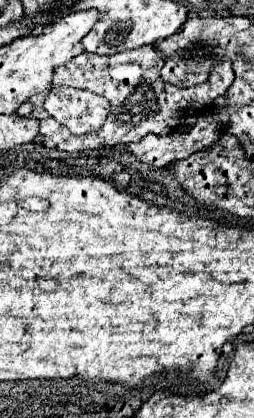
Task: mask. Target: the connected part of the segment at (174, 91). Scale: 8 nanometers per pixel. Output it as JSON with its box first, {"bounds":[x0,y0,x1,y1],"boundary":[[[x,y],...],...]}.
{"bounds":[31,46,233,153],"boundary":[[[141,46],[139,50],[127,50],[119,52],[115,56],[95,56],[95,54],[79,54],[71,58],[67,64],[59,66],[53,74],[53,86],[75,86],[83,90],[91,90],[95,94],[101,94],[111,104],[111,114],[105,120],[105,126],[97,134],[73,136],[67,132],[65,126],[51,120],[51,116],[43,108],[43,100],[47,98],[47,92],[31,96],[33,112],[31,116],[39,120],[39,134],[43,136],[43,144],[47,148],[70,153],[84,152],[87,150],[99,150],[103,146],[115,146],[117,144],[129,144],[139,142],[145,134],[157,134],[165,136],[169,132],[175,132],[179,128],[181,118],[197,114],[207,110],[207,106],[213,104],[215,98],[223,96],[227,88],[233,84],[233,68],[231,62],[219,62],[213,66],[209,80],[195,88],[175,88],[167,86],[159,78],[159,70],[163,68],[163,56],[155,50],[155,46]]]}

